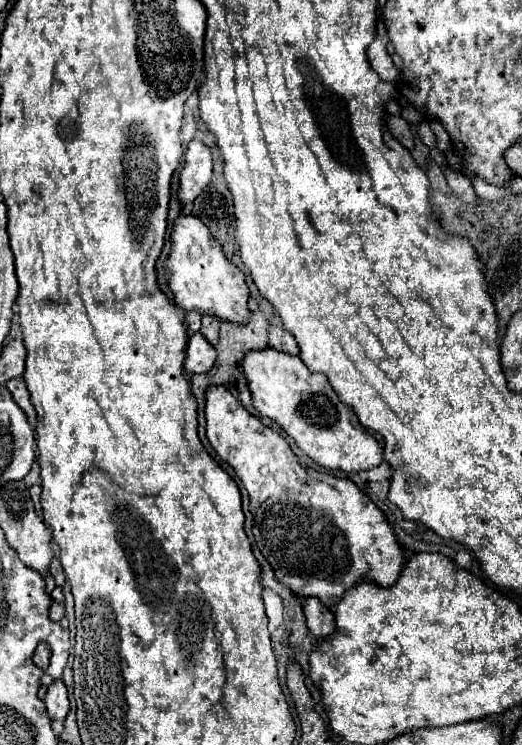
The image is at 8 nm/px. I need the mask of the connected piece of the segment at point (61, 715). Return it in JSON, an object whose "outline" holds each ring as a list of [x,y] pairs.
{"outline":[[[54,681],[50,687],[48,687],[48,693],[46,693],[46,709],[48,709],[48,715],[52,719],[58,719],[58,721],[64,721],[68,711],[70,711],[70,703],[68,703],[68,691],[66,691],[66,685],[64,681]]]}

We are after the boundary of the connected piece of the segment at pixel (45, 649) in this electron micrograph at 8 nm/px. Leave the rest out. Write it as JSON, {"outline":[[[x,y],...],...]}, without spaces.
{"outline":[[[40,643],[34,653],[33,661],[41,669],[46,669],[49,665],[50,648],[46,643]]]}

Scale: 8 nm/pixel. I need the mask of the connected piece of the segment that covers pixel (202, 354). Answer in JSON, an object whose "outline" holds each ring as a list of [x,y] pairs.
{"outline":[[[194,333],[188,339],[188,347],[186,347],[186,361],[184,361],[184,369],[188,373],[204,373],[208,369],[212,369],[216,361],[216,351],[214,347],[202,337],[202,333]]]}

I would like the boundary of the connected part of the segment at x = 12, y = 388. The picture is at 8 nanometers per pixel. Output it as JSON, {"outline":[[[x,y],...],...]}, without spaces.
{"outline":[[[16,377],[16,379],[8,381],[8,383],[6,383],[6,389],[10,391],[10,395],[12,395],[12,399],[16,401],[16,405],[20,405],[20,409],[26,413],[30,425],[34,427],[34,425],[36,425],[36,417],[32,417],[32,415],[34,415],[36,411],[34,411],[32,403],[30,403],[30,393],[28,393],[28,389],[26,389],[26,385],[24,385],[24,379],[22,379],[22,377]]]}

